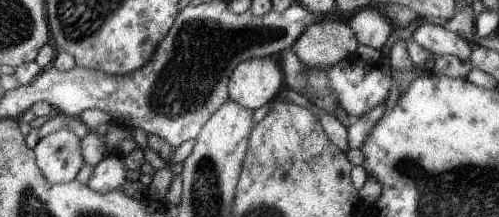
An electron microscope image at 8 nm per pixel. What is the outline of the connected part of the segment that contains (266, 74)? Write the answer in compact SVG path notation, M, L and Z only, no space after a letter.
M276 56L250 58L233 71L229 99L256 110L274 100L285 87L285 71Z

